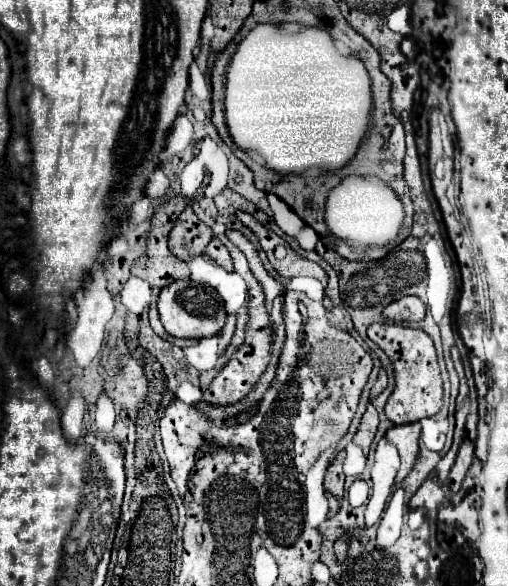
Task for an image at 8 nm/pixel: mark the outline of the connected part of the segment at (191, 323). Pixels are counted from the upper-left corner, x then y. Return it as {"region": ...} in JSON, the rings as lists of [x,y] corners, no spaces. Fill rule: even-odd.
{"region":[[[190,279],[174,281],[168,287],[164,287],[158,299],[158,311],[160,311],[160,321],[164,329],[172,337],[186,337],[186,339],[214,337],[224,327],[224,321],[226,321],[226,309],[218,291],[208,285],[194,283]]]}

